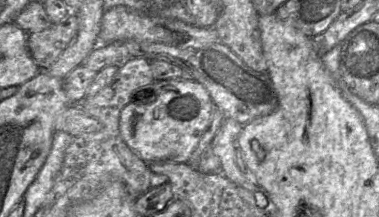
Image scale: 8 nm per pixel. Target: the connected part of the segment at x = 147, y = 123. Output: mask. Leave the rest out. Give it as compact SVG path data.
M167 79L152 83L155 100L150 104L128 103L120 112L119 129L124 142L147 164L152 162L188 163L205 133L214 103L199 82L193 79Z

